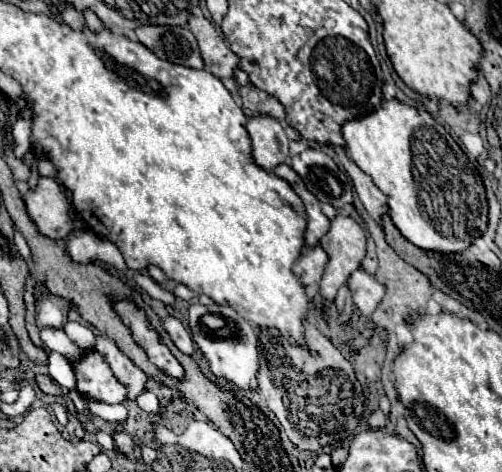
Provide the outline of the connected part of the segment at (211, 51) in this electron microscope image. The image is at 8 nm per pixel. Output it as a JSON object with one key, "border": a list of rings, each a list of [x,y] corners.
{"border":[[[193,16],[189,22],[189,30],[199,42],[199,50],[205,62],[205,70],[215,74],[219,80],[233,78],[233,72],[239,64],[239,56],[231,52],[223,38],[219,38],[217,30],[205,16]]]}

